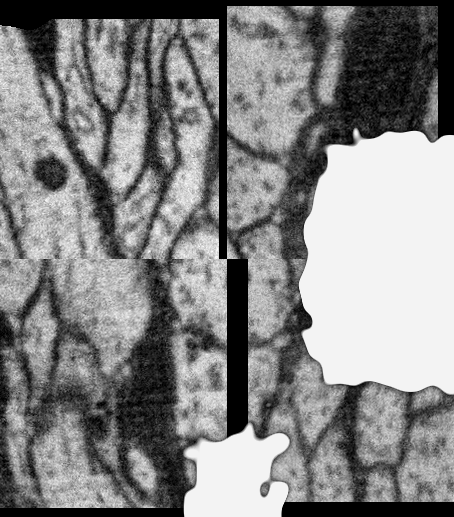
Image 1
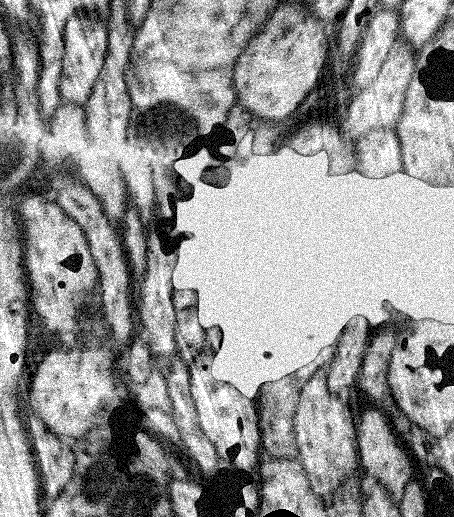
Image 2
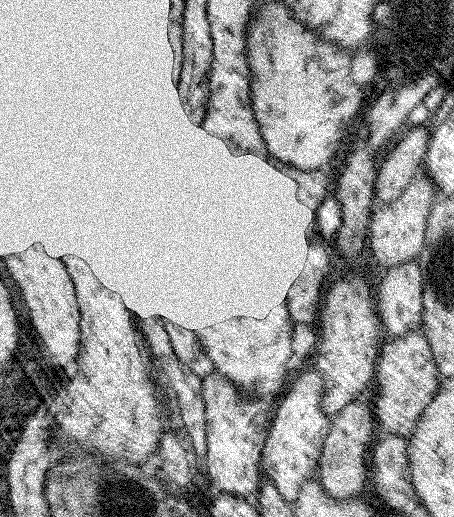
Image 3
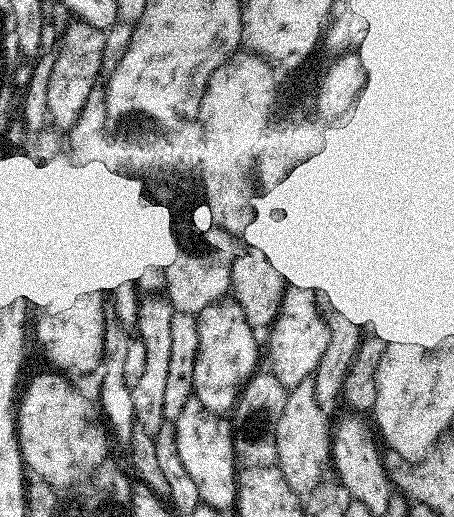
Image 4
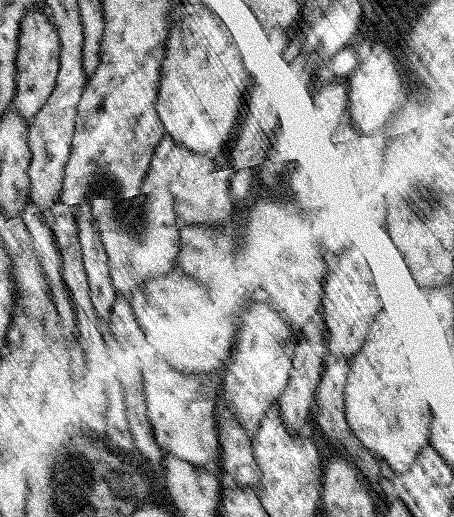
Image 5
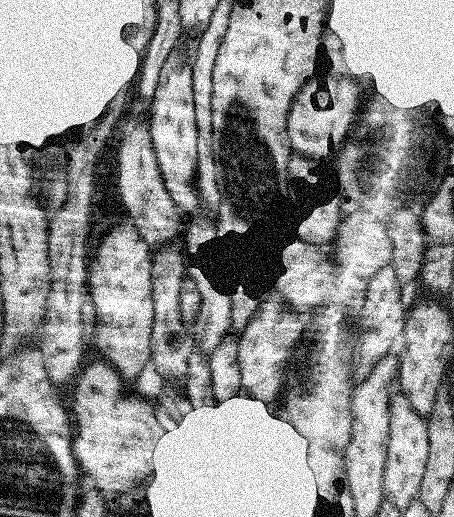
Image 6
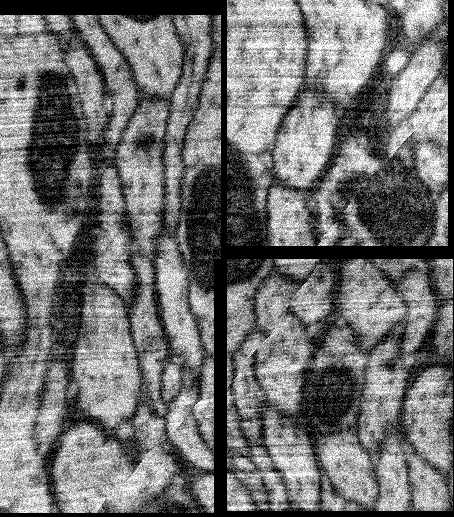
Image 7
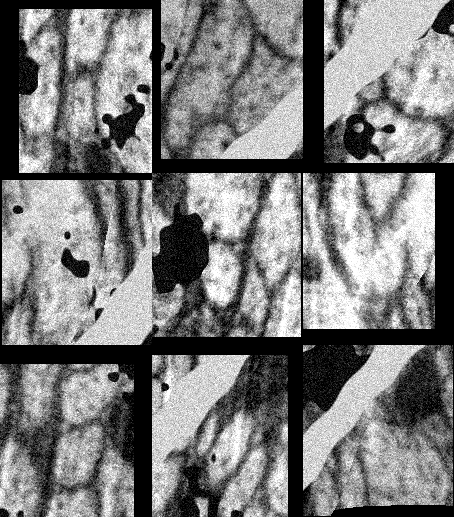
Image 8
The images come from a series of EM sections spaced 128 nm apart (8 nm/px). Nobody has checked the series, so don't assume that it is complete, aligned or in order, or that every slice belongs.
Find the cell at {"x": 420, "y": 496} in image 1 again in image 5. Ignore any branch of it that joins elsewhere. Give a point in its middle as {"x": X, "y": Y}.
{"x": 388, "y": 395}

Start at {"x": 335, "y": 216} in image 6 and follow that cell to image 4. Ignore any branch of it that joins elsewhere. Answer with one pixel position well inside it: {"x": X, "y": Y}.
{"x": 228, "y": 173}

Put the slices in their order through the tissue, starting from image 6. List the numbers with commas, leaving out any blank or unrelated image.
6, 7, 4, 2, 5, 3, 8, 1

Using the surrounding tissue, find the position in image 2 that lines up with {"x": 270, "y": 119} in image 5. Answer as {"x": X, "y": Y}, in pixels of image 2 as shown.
{"x": 351, "y": 58}

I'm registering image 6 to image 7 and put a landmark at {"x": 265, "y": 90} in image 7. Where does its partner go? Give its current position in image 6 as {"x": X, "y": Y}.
{"x": 278, "y": 51}

